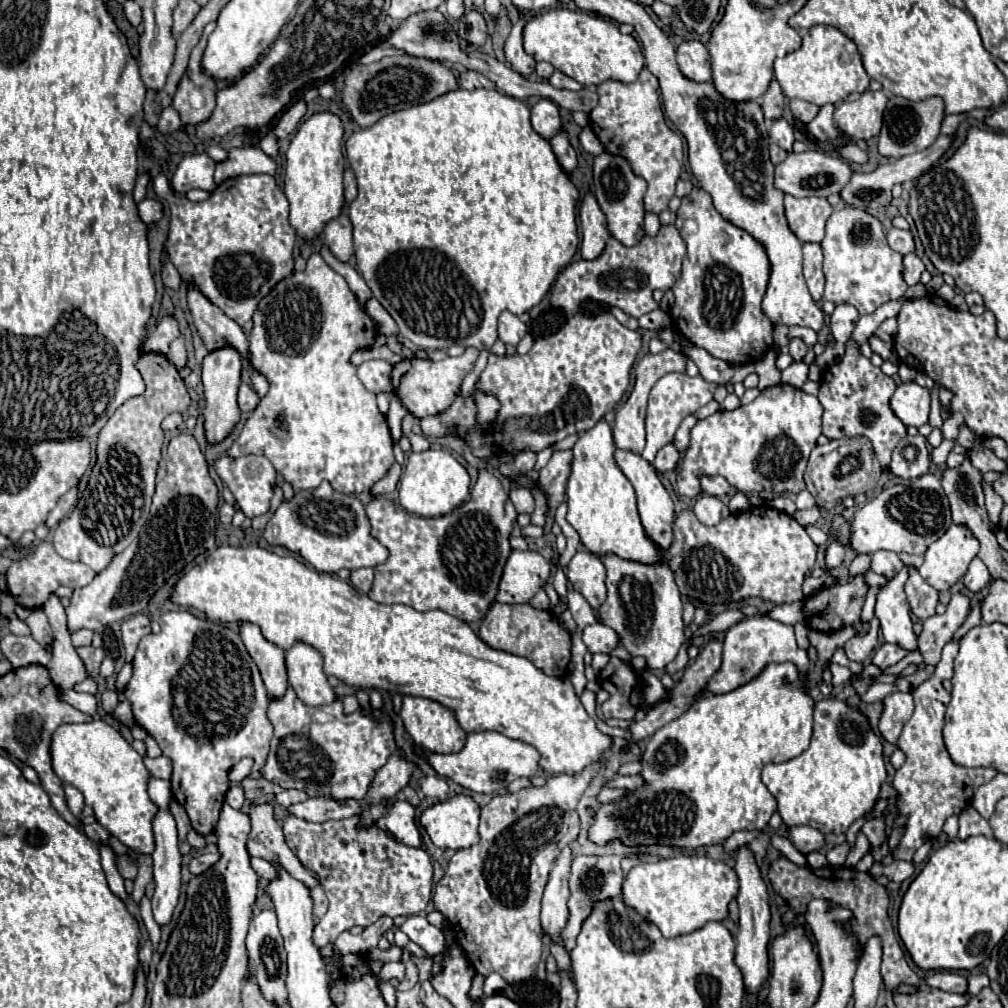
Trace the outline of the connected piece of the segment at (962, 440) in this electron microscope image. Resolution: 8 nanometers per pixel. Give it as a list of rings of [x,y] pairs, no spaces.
[[[961,426],[961,432],[959,432],[957,440],[959,440],[959,444],[961,444],[963,448],[967,448],[967,450],[971,450],[971,448],[975,446],[975,434],[973,434],[967,426]]]

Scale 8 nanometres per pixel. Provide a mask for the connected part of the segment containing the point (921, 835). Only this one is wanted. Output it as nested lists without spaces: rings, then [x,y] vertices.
[[[937,676],[929,678],[915,690],[911,690],[915,698],[915,712],[903,726],[897,746],[905,752],[907,760],[897,770],[893,786],[899,792],[899,812],[907,814],[909,820],[905,824],[905,836],[893,852],[897,860],[913,858],[915,850],[927,842],[927,838],[939,838],[943,824],[949,816],[959,814],[963,808],[971,804],[971,792],[989,780],[995,778],[993,768],[965,768],[951,760],[945,744],[943,744],[943,724],[945,724],[945,708],[951,700],[951,694],[943,688]]]

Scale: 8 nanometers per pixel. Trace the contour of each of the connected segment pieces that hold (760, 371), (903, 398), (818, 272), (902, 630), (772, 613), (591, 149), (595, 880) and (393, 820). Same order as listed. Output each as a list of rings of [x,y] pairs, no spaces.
[[[771,352],[771,354],[765,354],[761,356],[757,362],[755,362],[755,374],[759,376],[759,390],[765,390],[769,386],[775,386],[781,382],[781,372],[777,370],[775,366],[775,360],[777,360],[777,354]]]
[[[905,382],[897,386],[891,398],[891,408],[905,426],[921,428],[923,424],[929,422],[931,392],[919,386],[917,382]]]
[[[803,244],[803,276],[813,300],[819,302],[823,296],[823,286],[825,286],[823,252],[819,244]]]
[[[905,566],[889,584],[881,586],[875,616],[881,620],[881,632],[889,644],[897,644],[907,652],[915,652],[917,636],[911,626],[911,610],[903,590],[907,578],[909,566]]]
[[[803,600],[795,602],[795,604],[785,604],[785,606],[773,606],[769,612],[765,612],[767,618],[773,618],[777,622],[795,622],[795,620],[803,620],[803,612],[801,612]]]
[[[585,126],[585,128],[581,130],[579,142],[581,142],[581,146],[585,148],[585,152],[589,152],[589,154],[593,154],[593,156],[597,156],[597,154],[601,154],[601,152],[605,150],[605,148],[601,146],[601,142],[597,140],[595,132],[593,132],[589,126]]]
[[[575,856],[573,864],[571,864],[571,880],[569,880],[569,920],[565,924],[565,928],[561,930],[561,942],[563,948],[567,952],[571,952],[575,948],[575,940],[581,932],[581,926],[585,922],[585,918],[593,912],[593,904],[601,902],[601,900],[609,900],[621,894],[621,884],[623,884],[623,872],[619,866],[619,856]]]
[[[395,802],[391,812],[385,818],[381,818],[377,826],[407,846],[413,846],[413,848],[423,846],[419,828],[415,824],[415,808],[407,802]]]

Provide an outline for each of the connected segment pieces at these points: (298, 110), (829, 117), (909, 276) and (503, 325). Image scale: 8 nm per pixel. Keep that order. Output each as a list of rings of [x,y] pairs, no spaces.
[[[299,100],[293,106],[289,106],[287,112],[279,118],[279,122],[275,126],[277,138],[287,138],[299,126],[301,118],[305,116],[305,112],[307,112],[307,102],[305,100]]]
[[[827,104],[819,110],[819,114],[807,124],[809,134],[813,134],[817,140],[835,140],[841,136],[841,132],[833,124],[833,104]]]
[[[907,254],[907,256],[903,258],[903,266],[905,266],[905,272],[903,272],[905,282],[907,282],[909,286],[917,284],[919,278],[921,278],[921,274],[923,274],[923,270],[925,270],[925,264],[921,262],[921,258],[919,258],[917,254]]]
[[[503,312],[499,316],[499,338],[505,342],[505,344],[519,344],[519,340],[525,336],[527,332],[527,326],[511,312]]]

